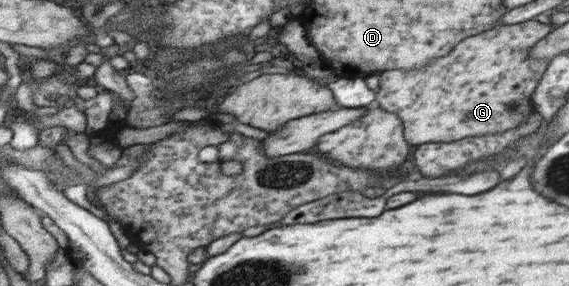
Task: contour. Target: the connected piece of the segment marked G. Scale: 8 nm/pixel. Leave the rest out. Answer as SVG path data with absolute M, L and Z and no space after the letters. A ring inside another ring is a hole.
M543 18L495 26L461 41L452 49L449 58L441 56L433 66L382 71L375 104L399 115L409 142L415 145L457 142L515 128L531 111L537 111L532 98L550 62L532 58L531 50L537 41L552 32L553 27ZM461 68L469 72L469 76L463 76Z

